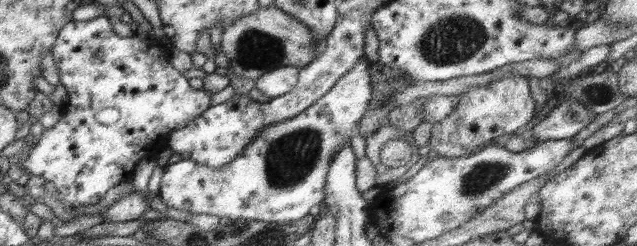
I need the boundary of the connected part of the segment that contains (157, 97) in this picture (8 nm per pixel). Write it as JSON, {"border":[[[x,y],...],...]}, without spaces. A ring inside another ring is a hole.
{"border":[[[98,17],[90,21],[72,20],[60,30],[51,51],[53,52],[54,62],[58,67],[60,82],[68,91],[69,101],[62,104],[63,115],[60,121],[53,127],[44,130],[38,143],[32,148],[26,160],[24,160],[23,166],[30,173],[34,174],[34,176],[41,176],[45,178],[46,181],[52,182],[58,189],[58,192],[60,192],[58,200],[60,200],[66,208],[83,208],[87,204],[100,202],[110,188],[114,188],[114,186],[118,186],[120,182],[130,179],[134,167],[140,161],[153,160],[160,148],[165,146],[167,135],[170,134],[178,124],[188,122],[188,120],[193,121],[211,107],[213,93],[204,89],[192,88],[188,83],[189,80],[170,63],[170,50],[172,50],[172,47],[167,48],[162,44],[160,39],[156,37],[151,37],[143,41],[138,38],[138,35],[135,33],[132,37],[119,36],[112,29],[108,17]]]}

